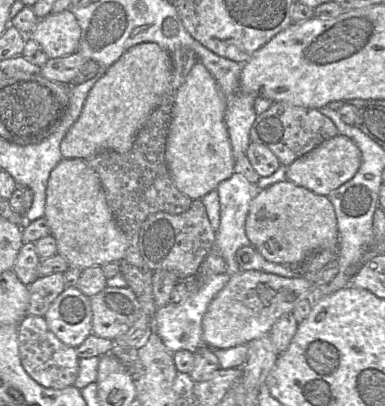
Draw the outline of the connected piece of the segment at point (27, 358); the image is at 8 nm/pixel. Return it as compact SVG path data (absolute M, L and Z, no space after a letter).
M26 315L19 323L18 347L20 360L27 374L38 384L51 389L72 386L79 371L76 348L61 342L49 329L44 317Z

